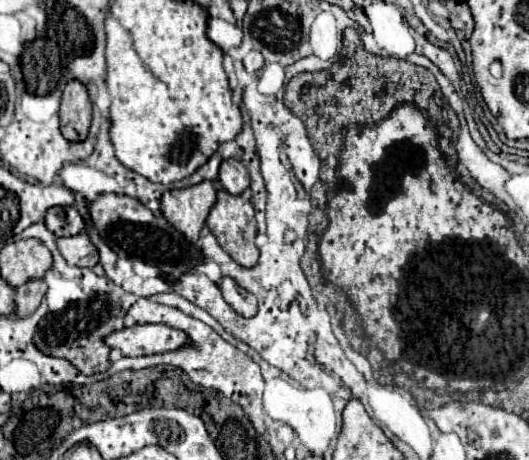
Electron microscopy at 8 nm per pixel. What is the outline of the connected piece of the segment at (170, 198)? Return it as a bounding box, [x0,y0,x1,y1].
[160,181,216,243]

